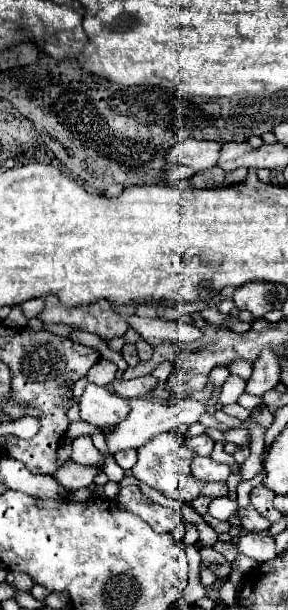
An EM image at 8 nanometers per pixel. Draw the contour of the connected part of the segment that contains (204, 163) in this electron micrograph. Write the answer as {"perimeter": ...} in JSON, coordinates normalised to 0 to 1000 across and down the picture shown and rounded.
{"perimeter":[[[639,228],[583,248],[576,261],[611,270],[667,274],[674,280],[708,280],[708,277],[729,277],[750,270],[757,248],[764,248],[764,234]]]}

